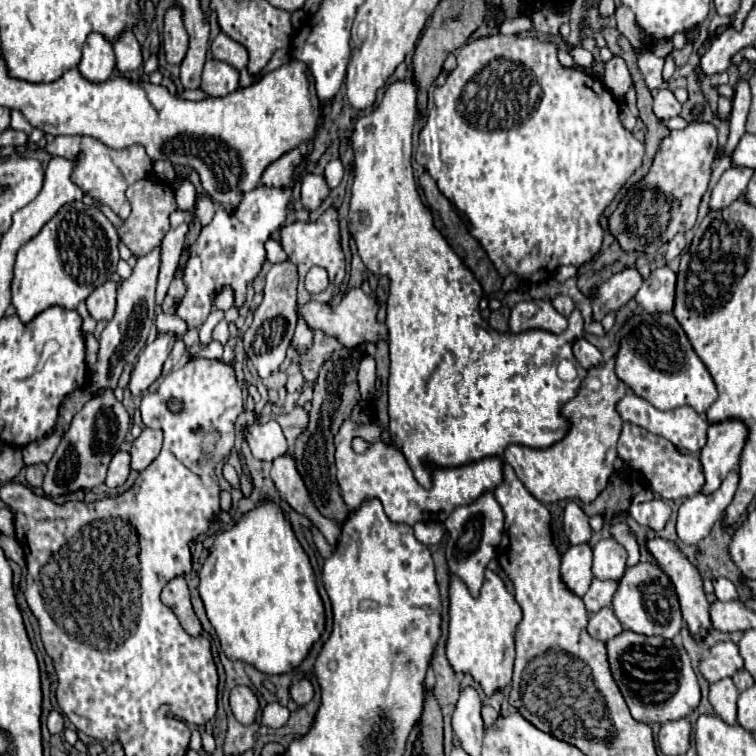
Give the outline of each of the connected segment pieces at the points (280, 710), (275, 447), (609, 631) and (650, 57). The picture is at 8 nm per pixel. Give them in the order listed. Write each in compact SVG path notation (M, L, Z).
M272 702L262 710L262 724L270 728L282 728L290 718L290 710L280 702Z
M268 420L266 424L256 422L250 426L244 426L242 432L256 460L272 462L274 458L286 454L286 438L276 420Z
M602 608L596 614L592 614L588 622L588 634L600 642L608 642L610 638L618 636L622 632L622 624L618 622L612 608Z
M644 52L640 58L638 58L638 66L640 66L640 72L646 80L646 86L650 90L656 90L660 88L662 84L662 66L664 66L664 60L662 58L656 58L652 52Z

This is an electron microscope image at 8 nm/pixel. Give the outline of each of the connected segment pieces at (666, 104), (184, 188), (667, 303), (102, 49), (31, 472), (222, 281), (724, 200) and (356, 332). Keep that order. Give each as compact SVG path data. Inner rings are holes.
M660 88L654 96L654 114L658 118L672 118L680 114L680 102L674 98L674 92L668 88Z
M186 178L186 180L180 184L180 188L176 190L176 202L178 202L180 208L192 208L194 196L196 196L196 188L194 188L194 184Z
M656 268L646 280L644 286L636 294L636 302L650 312L672 312L674 310L674 298L676 298L676 274L668 268Z
M90 34L82 50L78 70L90 82L106 82L114 72L112 44L100 34Z
M34 464L26 468L26 480L32 488L38 488L42 484L44 474L46 474L46 464Z
M258 186L248 192L236 210L218 208L214 220L202 228L198 240L188 246L188 262L184 266L186 294L176 306L176 316L188 324L188 330L200 328L210 312L214 296L224 288L232 288L234 306L242 308L246 302L246 286L254 282L266 262L264 242L270 234L282 226L286 218L286 206L290 200L290 188L266 188Z
M740 166L728 168L712 190L710 208L718 210L718 208L730 206L738 196L744 194L752 174L754 174L754 168L740 168Z
M352 288L336 306L322 304L322 302L308 302L304 308L298 308L310 328L322 330L326 336L338 338L338 342L344 348L356 348L362 342L372 342L376 344L378 340L388 340L388 328L384 322L378 322L376 312L378 312L378 300L370 294L366 294L362 288Z

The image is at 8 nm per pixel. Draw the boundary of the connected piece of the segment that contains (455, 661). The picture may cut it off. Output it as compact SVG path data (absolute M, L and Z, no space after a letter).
M486 570L486 580L482 584L480 596L472 598L466 586L452 578L450 580L450 626L448 626L448 642L446 656L450 666L456 672L472 674L472 678L482 686L486 696L506 688L512 684L512 668L514 668L514 632L522 620L522 608L516 602L514 594L506 590L504 580Z

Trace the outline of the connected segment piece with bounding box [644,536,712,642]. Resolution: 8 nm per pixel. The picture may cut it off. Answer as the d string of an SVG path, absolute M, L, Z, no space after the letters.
M652 536L644 542L646 550L656 558L658 566L666 572L666 576L670 578L670 582L674 584L676 588L676 596L680 600L680 608L682 608L682 618L684 618L684 624L688 626L692 638L696 642L704 640L706 634L710 632L712 628L712 620L710 620L710 602L706 600L706 594L704 594L704 588L702 588L702 576L698 572L698 568L680 552L680 548L670 542L670 540L664 540L660 536Z

